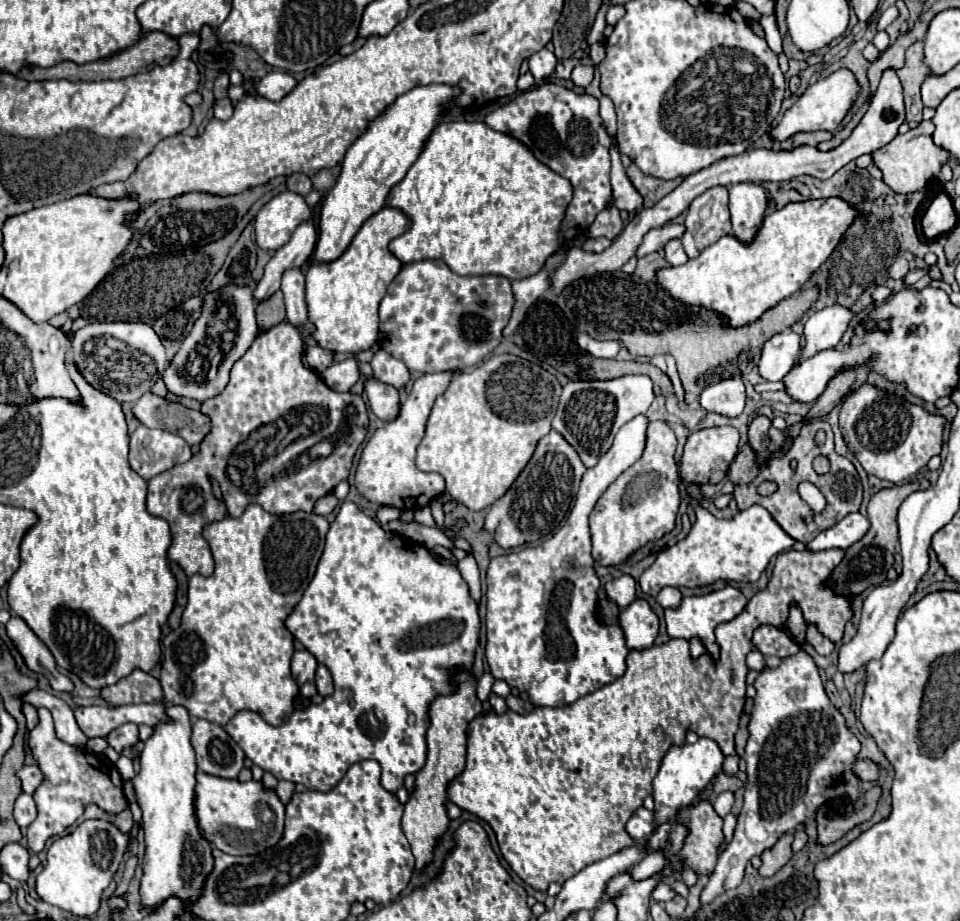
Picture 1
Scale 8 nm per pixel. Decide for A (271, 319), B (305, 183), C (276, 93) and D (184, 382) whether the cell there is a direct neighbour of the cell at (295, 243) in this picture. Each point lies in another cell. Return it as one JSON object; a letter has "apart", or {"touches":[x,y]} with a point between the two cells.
{"A":{"touches":[268,298]},"B":"apart","C":"apart","D":{"touches":[252,295]}}

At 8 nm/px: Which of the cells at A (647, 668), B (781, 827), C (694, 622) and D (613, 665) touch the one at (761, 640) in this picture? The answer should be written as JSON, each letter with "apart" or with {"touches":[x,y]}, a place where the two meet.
{"A":{"touches":[759,627]},"B":{"touches":[790,655]},"C":"apart","D":"apart"}

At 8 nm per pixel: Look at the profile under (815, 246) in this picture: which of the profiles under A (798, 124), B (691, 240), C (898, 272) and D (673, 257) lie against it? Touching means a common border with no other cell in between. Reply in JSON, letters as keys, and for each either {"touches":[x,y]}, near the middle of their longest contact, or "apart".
{"A":"apart","B":{"touches":[709,244]},"C":"apart","D":{"touches":[679,265]}}

